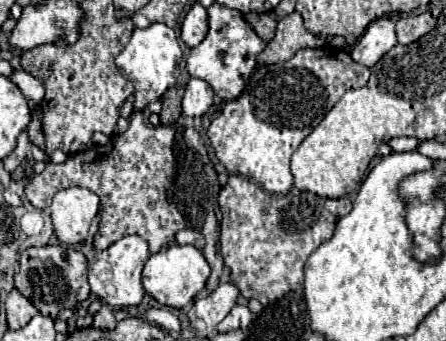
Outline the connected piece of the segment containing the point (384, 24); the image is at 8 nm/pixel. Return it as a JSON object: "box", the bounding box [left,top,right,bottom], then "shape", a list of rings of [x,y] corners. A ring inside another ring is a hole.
{"box":[351,18,397,66],"shape":[[[379,18],[371,22],[365,34],[351,50],[351,58],[363,66],[375,66],[383,54],[387,54],[397,44],[395,24],[389,18]]]}

